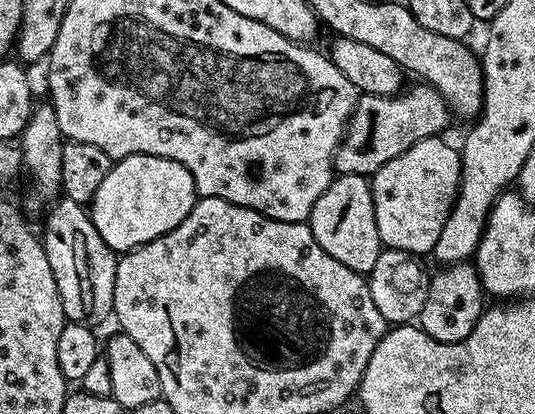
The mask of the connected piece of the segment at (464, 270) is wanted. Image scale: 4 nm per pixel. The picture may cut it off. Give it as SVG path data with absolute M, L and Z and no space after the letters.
M472 262L450 264L433 271L429 294L418 317L418 327L438 342L462 342L474 330L478 318L486 307L486 293L480 284L480 274Z

